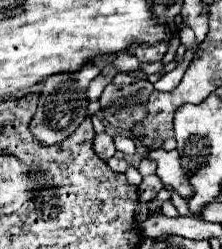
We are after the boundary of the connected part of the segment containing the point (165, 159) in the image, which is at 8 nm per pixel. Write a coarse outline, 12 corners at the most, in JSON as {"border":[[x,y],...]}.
{"border":[[149,150],[163,184],[191,196],[177,150]]}

